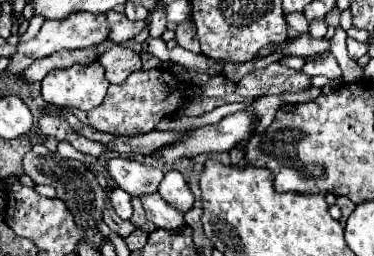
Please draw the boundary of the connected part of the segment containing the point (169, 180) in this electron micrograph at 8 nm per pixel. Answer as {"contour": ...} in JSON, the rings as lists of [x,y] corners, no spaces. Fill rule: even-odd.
{"contour":[[[168,171],[158,187],[158,193],[160,193],[160,197],[166,199],[168,205],[178,209],[180,213],[186,213],[188,209],[192,209],[194,195],[188,189],[180,171]]]}

